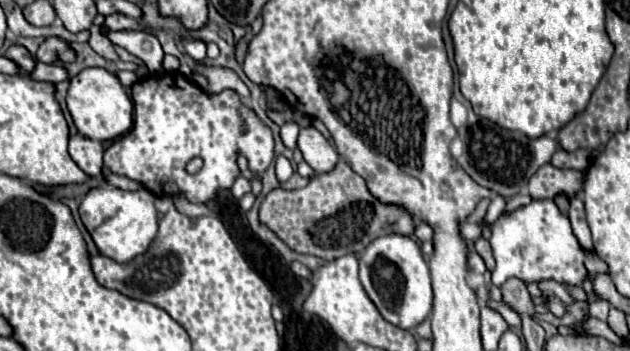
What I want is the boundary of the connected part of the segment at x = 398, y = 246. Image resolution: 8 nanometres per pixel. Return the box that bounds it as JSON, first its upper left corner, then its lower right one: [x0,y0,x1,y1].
[360,234,432,330]

